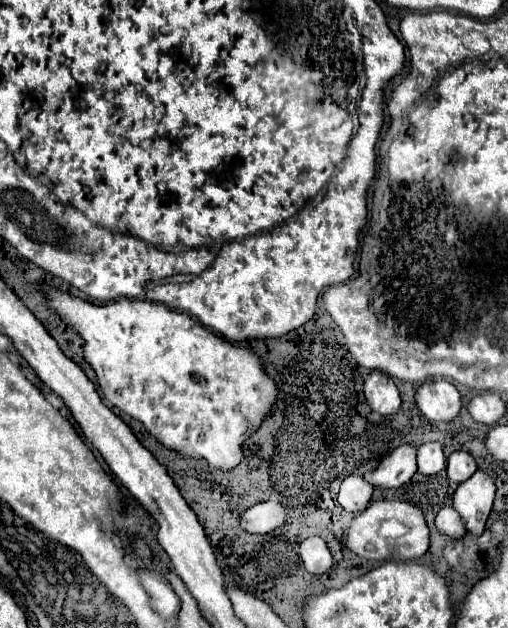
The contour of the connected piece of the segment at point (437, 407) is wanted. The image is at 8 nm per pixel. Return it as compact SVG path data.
M436 380L422 384L416 390L416 404L420 412L434 422L450 422L460 414L460 392L448 380Z

